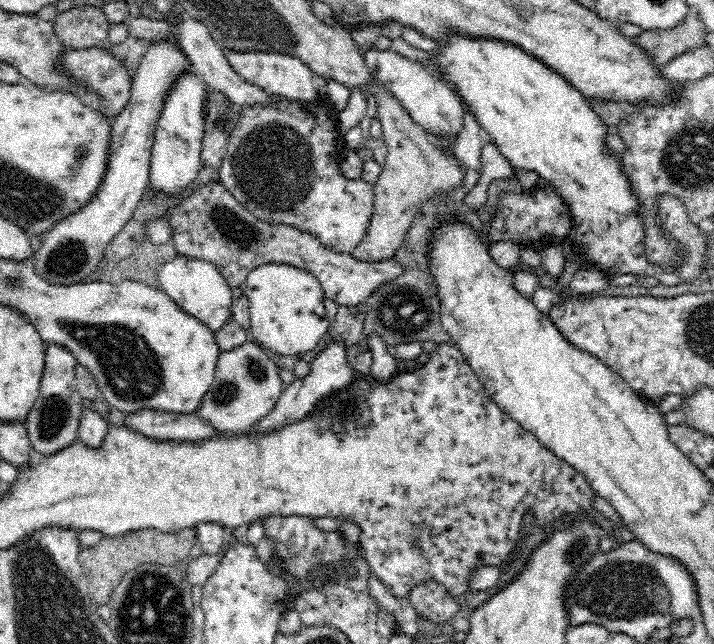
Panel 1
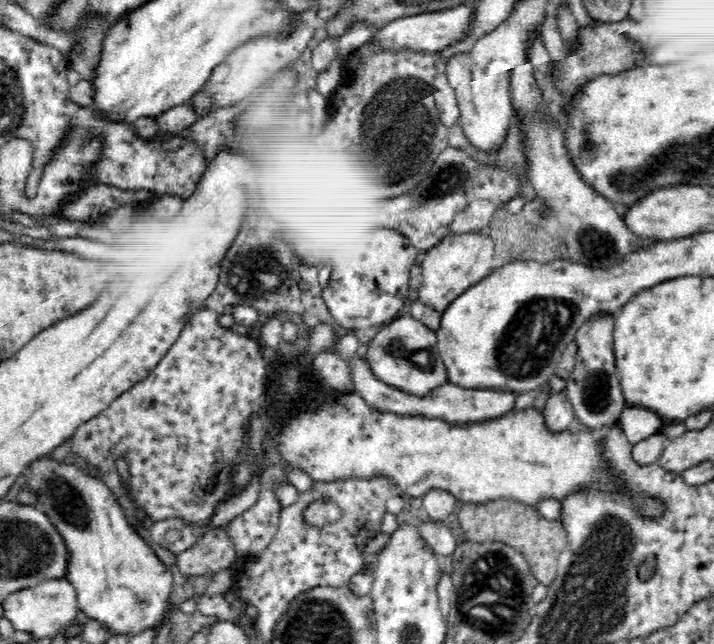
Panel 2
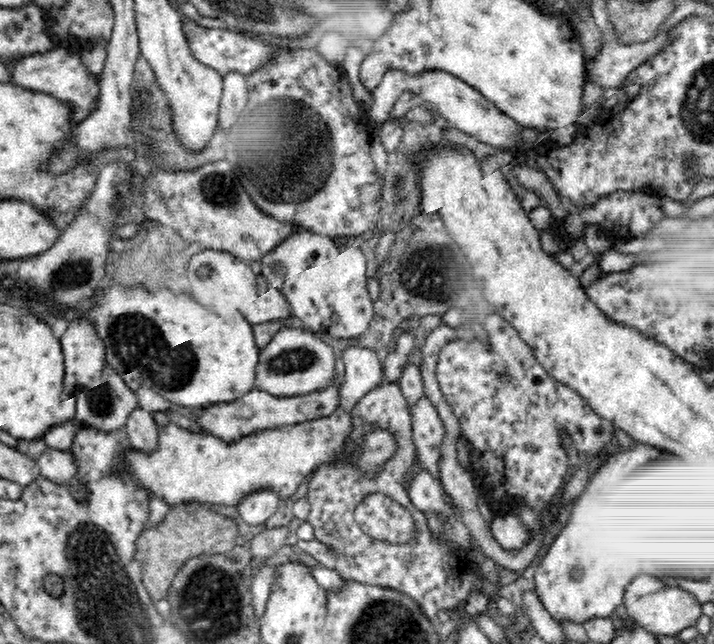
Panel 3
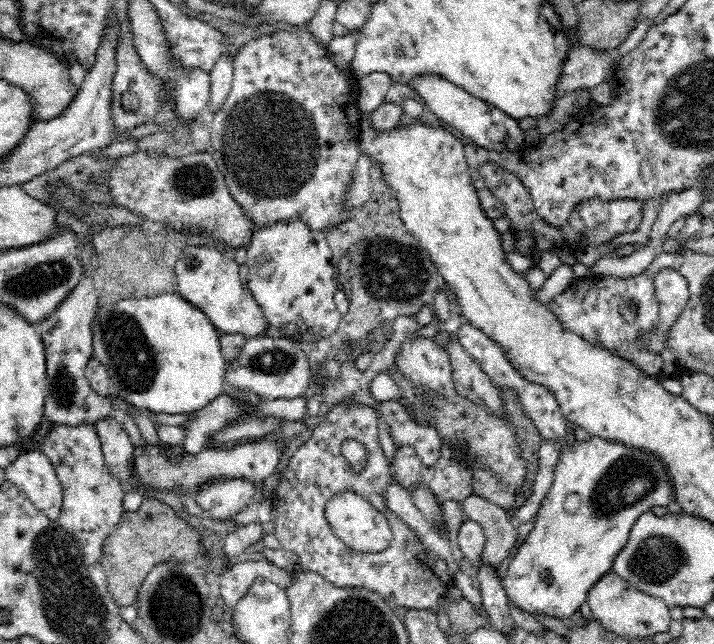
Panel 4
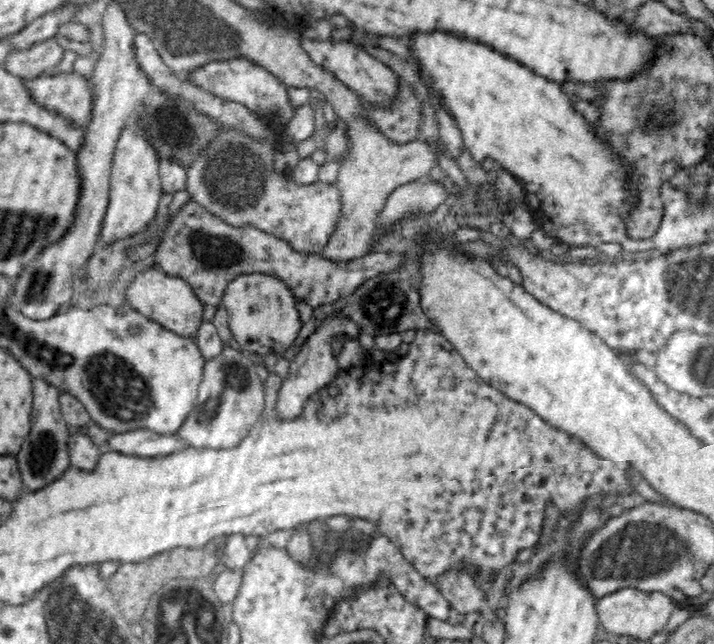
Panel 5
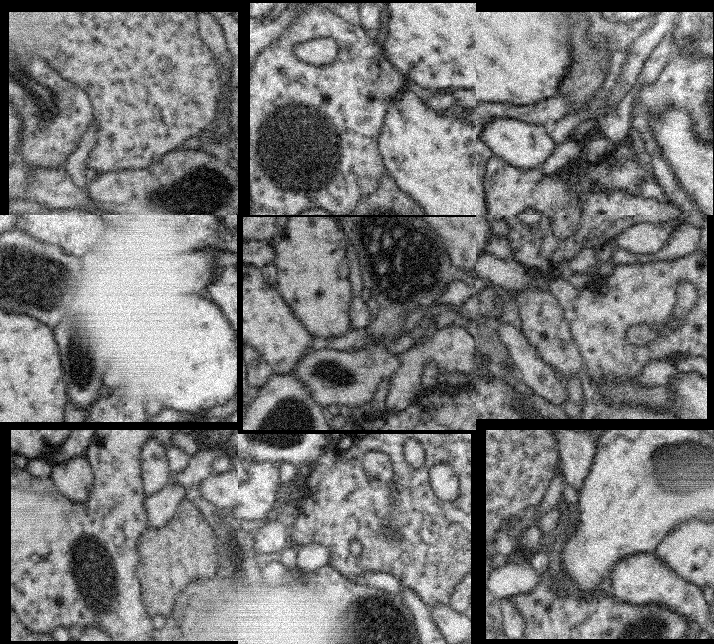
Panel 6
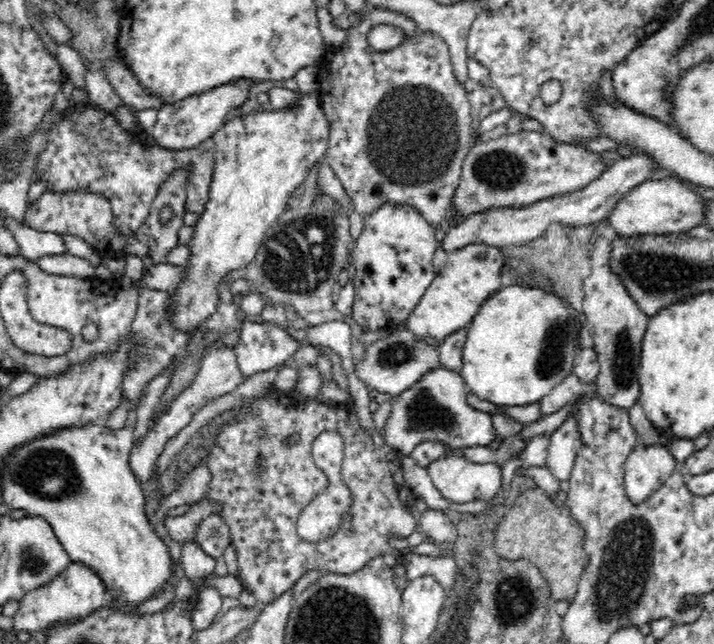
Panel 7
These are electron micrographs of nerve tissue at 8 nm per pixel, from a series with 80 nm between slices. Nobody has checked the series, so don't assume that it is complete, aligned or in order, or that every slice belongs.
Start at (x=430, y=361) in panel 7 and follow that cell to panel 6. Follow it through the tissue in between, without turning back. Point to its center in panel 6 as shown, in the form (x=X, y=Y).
(x=336, y=378)

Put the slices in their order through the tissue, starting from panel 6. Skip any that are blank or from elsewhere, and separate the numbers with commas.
6, 7, 4, 3, 2, 1, 5

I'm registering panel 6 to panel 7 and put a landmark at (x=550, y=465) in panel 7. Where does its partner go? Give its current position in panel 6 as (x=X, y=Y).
(x=170, y=475)

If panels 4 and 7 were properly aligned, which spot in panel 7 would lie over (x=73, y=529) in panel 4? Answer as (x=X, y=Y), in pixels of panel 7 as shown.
(x=613, y=517)

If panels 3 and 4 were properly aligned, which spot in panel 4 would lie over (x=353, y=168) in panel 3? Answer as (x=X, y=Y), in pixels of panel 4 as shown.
(x=339, y=163)

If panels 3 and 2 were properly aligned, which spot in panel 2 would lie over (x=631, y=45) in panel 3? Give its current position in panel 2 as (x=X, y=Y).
(x=60, y=29)

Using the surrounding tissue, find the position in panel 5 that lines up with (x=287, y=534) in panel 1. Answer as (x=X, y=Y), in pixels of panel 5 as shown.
(x=311, y=536)

